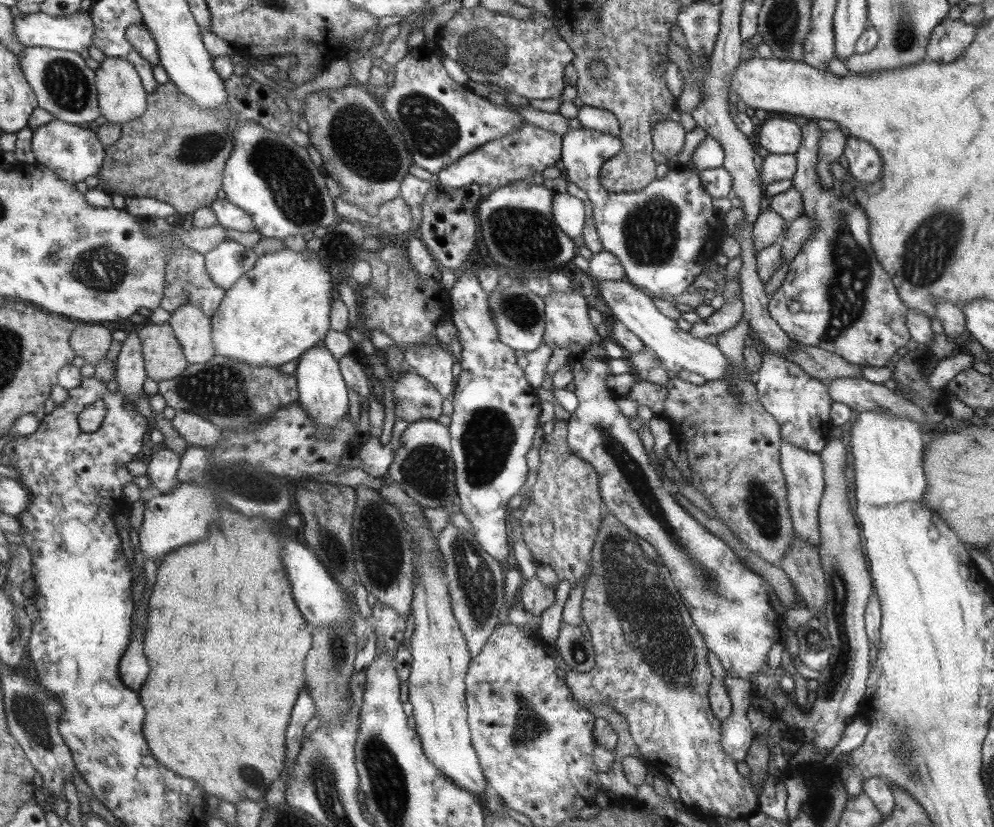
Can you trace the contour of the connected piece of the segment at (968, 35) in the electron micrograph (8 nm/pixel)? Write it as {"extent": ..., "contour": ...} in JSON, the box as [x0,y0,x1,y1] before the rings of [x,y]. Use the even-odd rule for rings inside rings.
{"extent":[926,19,977,64],"contour":[[[961,19],[943,20],[932,31],[926,59],[943,64],[956,61],[972,45],[977,29]]]}

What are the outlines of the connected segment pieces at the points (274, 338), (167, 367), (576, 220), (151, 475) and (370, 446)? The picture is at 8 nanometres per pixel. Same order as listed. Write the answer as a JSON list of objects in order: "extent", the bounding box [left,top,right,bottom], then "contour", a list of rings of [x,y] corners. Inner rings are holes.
[{"extent":[212,247,337,368],"contour":[[[288,247],[281,249],[280,251],[275,251],[271,254],[263,255],[258,258],[255,262],[254,268],[252,270],[246,271],[232,286],[231,289],[225,292],[225,298],[222,299],[221,306],[217,308],[217,311],[212,316],[212,326],[213,326],[213,343],[216,355],[227,356],[234,360],[239,360],[240,362],[245,362],[248,366],[252,368],[258,368],[260,366],[282,366],[286,362],[292,362],[296,358],[300,359],[302,355],[305,354],[309,348],[312,348],[320,342],[324,341],[325,334],[331,330],[330,329],[330,303],[331,300],[336,297],[336,284],[337,281],[332,275],[328,274],[328,270],[320,264],[319,259],[316,260],[315,252],[310,250],[305,251],[292,251]]]},{"extent":[138,322,189,382],"contour":[[[168,322],[142,325],[138,331],[143,346],[147,377],[158,382],[180,376],[189,366],[181,341]]]},{"extent":[553,194,585,238],"contour":[[[555,194],[553,215],[556,224],[571,238],[582,236],[585,228],[585,202],[576,196]]]},{"extent":[147,448,181,493],"contour":[[[163,448],[152,453],[147,460],[147,476],[151,487],[162,493],[176,489],[180,482],[177,481],[178,467],[181,466],[181,455],[173,450]]]},{"extent":[359,418,408,478],"contour":[[[396,418],[392,429],[392,440],[388,445],[380,443],[379,438],[370,436],[368,441],[359,447],[360,466],[364,472],[374,478],[382,478],[387,474],[395,450],[400,446],[400,437],[408,425],[404,418]]]}]

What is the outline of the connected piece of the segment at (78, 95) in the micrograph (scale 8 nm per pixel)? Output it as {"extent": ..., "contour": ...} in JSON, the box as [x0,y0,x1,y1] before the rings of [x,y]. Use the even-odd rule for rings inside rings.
{"extent":[21,48,102,124],"contour":[[[26,48],[21,58],[22,68],[32,89],[38,94],[40,107],[54,114],[56,119],[69,124],[84,124],[98,120],[102,115],[98,72],[86,64],[78,52],[54,48]]]}

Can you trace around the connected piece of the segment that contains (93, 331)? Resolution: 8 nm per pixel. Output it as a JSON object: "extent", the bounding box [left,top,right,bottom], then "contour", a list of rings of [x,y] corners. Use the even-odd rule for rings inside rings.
{"extent":[71,323,114,366],"contour":[[[82,323],[80,328],[74,332],[71,343],[77,349],[79,356],[93,366],[100,360],[104,360],[110,352],[110,346],[114,344],[110,328],[101,324],[91,325]]]}

